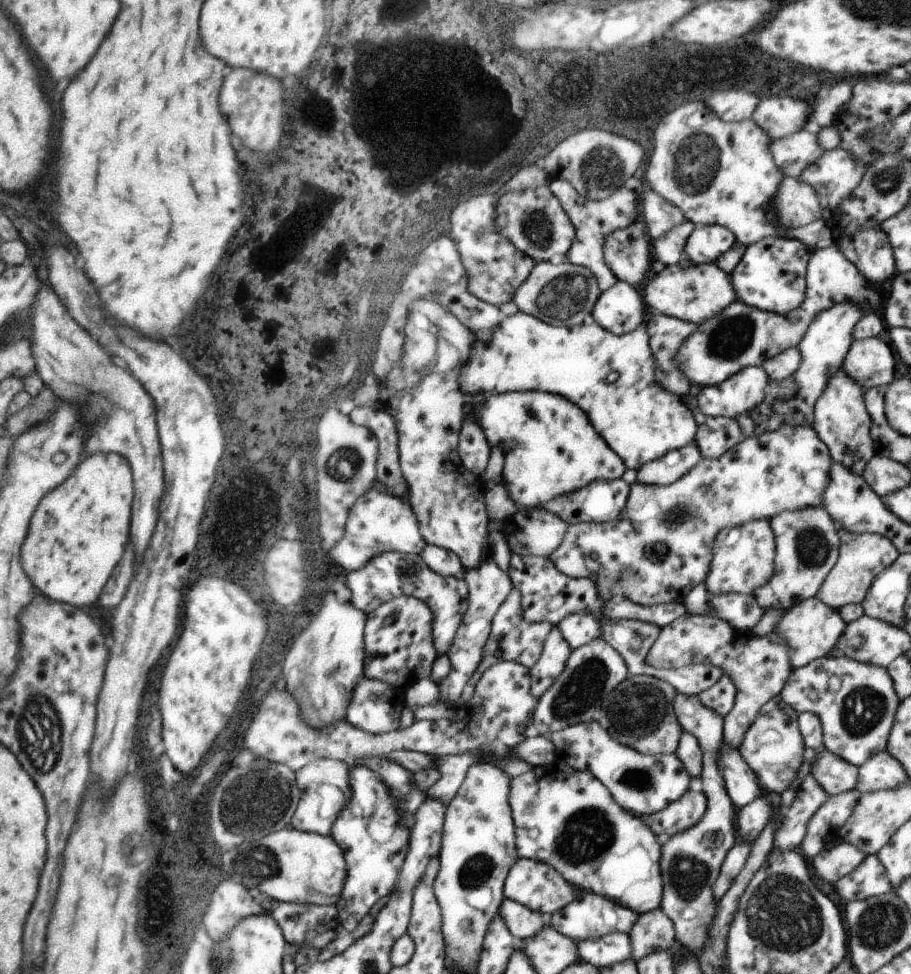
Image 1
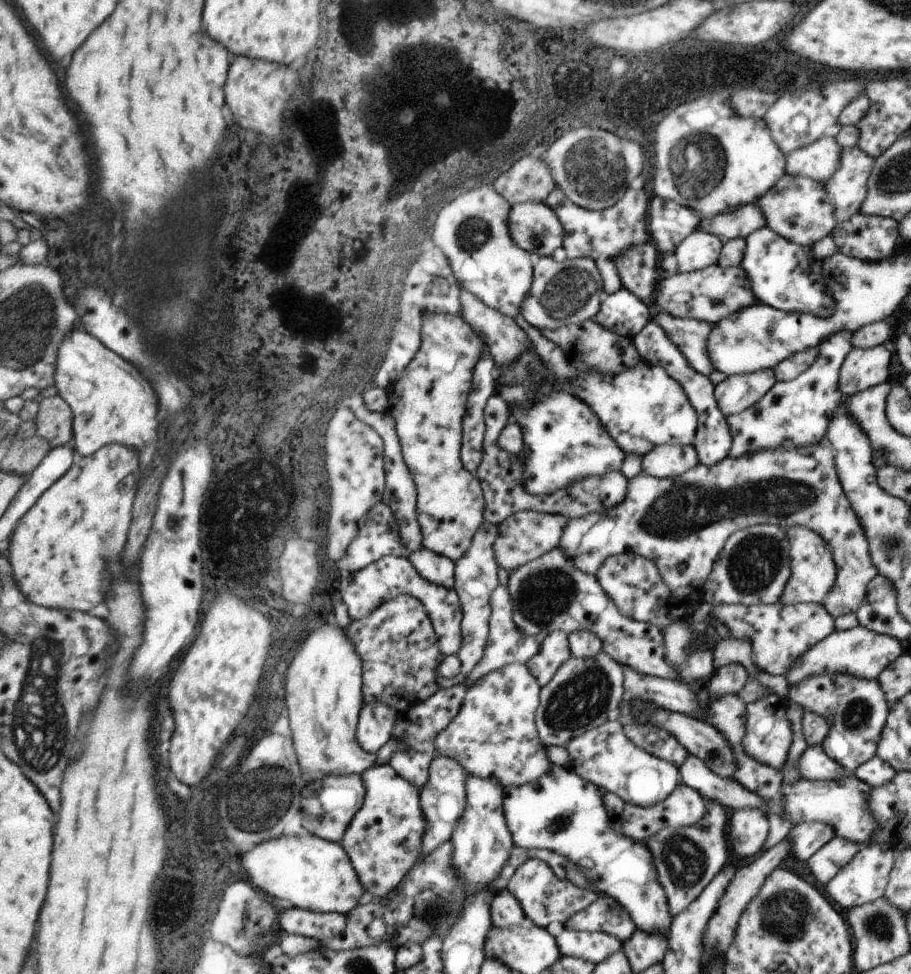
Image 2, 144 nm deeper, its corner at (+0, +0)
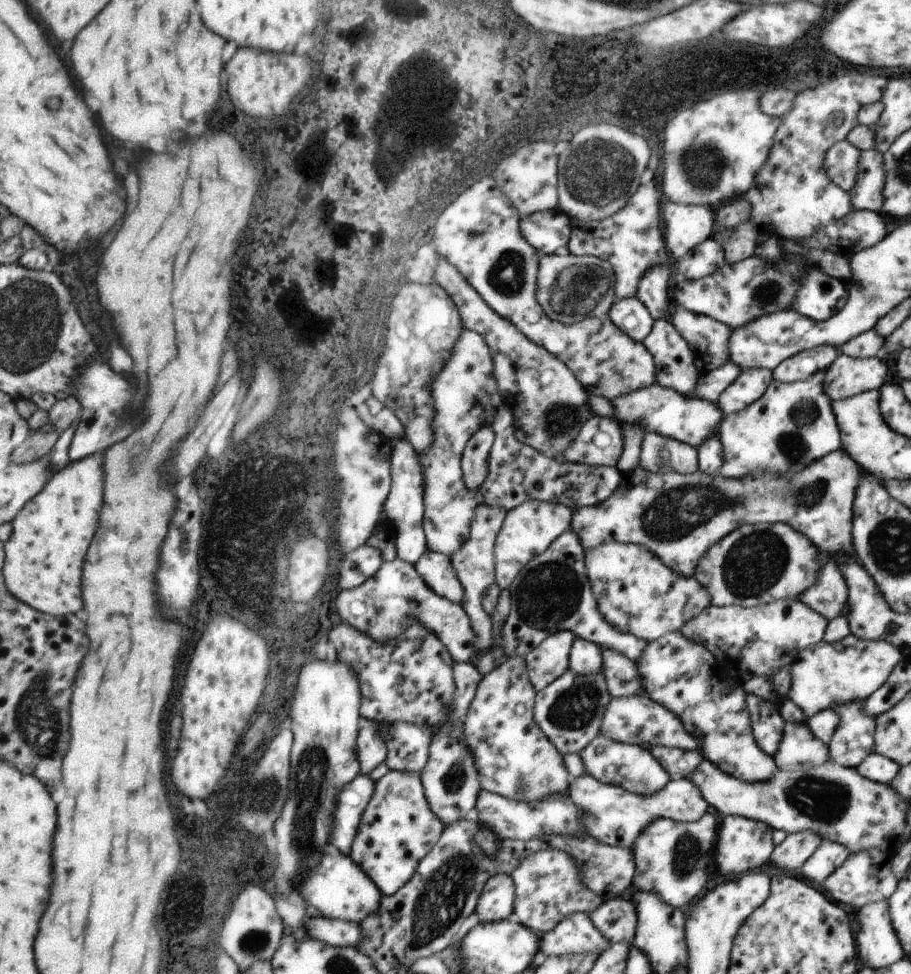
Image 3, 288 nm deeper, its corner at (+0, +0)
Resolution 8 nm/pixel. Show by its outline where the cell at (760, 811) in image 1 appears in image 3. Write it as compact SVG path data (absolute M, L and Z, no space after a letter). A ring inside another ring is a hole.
M741 816L723 818L723 830L719 832L717 854L715 854L717 874L723 876L725 880L731 880L731 878L737 878L741 872L753 872L753 868L759 868L759 866L767 868L775 848L771 844L771 832L773 828L767 826L765 822L755 822Z

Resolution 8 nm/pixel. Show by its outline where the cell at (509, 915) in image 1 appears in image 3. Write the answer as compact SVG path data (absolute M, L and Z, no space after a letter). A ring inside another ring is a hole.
M509 874L493 876L477 902L475 918L477 922L501 922L509 920L513 912L513 900L515 900L515 882Z

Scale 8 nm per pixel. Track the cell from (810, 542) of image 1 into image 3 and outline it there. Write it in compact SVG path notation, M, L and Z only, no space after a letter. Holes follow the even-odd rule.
M825 556L821 558L821 562L825 562L825 574L821 574L817 578L817 582L795 600L807 604L817 614L825 616L827 620L833 620L843 614L843 610L847 606L849 590L847 590L847 584L845 584L839 568L835 568L833 562L827 560Z

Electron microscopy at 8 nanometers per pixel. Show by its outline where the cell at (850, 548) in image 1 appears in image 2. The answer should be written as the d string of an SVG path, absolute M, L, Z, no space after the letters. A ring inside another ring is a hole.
M825 440L819 442L817 446L803 446L797 450L791 448L767 450L751 456L741 456L737 460L727 456L715 466L699 464L693 470L681 474L679 478L655 478L651 474L639 472L635 478L627 480L627 496L615 508L603 514L587 514L577 520L567 520L565 532L561 536L561 544L557 548L563 548L581 572L593 576L597 574L597 570L603 566L607 558L617 554L637 554L649 558L651 562L657 564L663 582L669 586L673 594L693 600L701 594L705 582L709 580L715 560L719 558L721 550L725 548L733 532L749 526L761 526L761 524L773 524L783 530L793 526L799 528L805 526L817 536L821 536L833 554L837 578L833 588L825 596L823 608L833 616L833 620L837 620L843 618L845 614L855 614L861 608L867 596L867 584L877 576L877 568L871 562L869 542L865 538L863 528L859 526L859 518L849 508L847 496L841 488L843 484L839 484L841 480L839 480L839 472L835 470L835 456L837 452ZM807 490L809 490L809 500L807 500ZM785 498L793 498L793 506L789 506Z

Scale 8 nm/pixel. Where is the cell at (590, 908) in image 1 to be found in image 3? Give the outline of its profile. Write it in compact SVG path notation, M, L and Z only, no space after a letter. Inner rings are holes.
M613 898L609 902L603 902L589 914L589 918L611 944L631 944L635 940L639 916L633 900Z

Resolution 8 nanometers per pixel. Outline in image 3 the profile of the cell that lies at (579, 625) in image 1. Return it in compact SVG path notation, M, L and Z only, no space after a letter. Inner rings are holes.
M575 638L569 656L569 672L583 678L597 676L601 672L601 660L601 646Z

